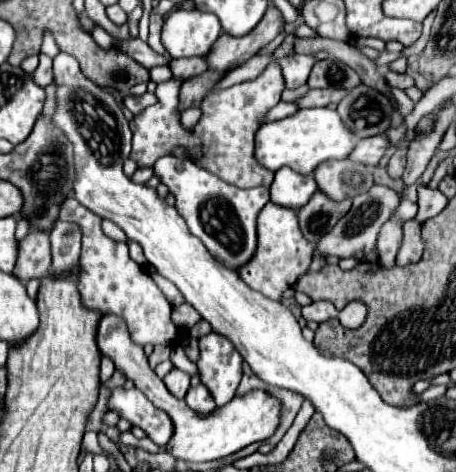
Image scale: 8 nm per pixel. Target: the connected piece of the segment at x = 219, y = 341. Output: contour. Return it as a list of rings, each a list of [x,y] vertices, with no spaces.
[[[214,331],[200,337],[197,368],[201,382],[210,389],[218,407],[236,395],[242,379],[242,357],[230,339]]]

